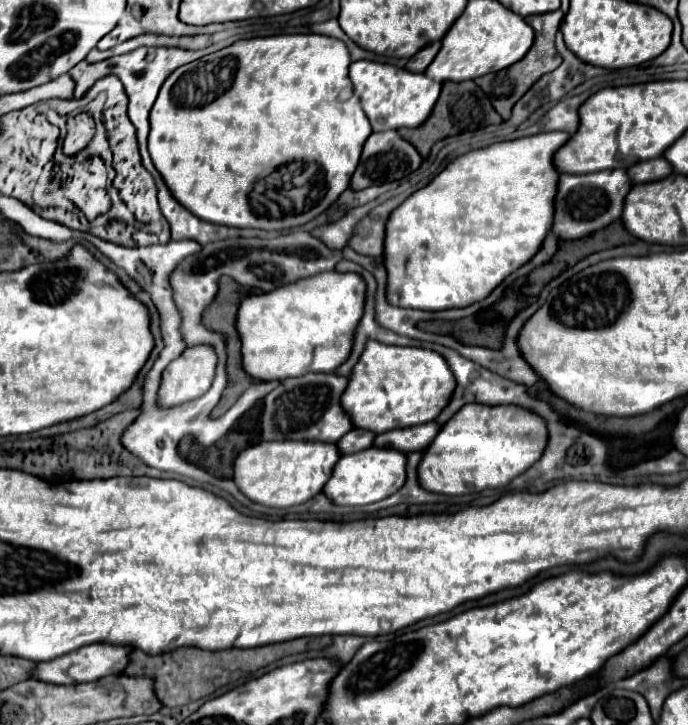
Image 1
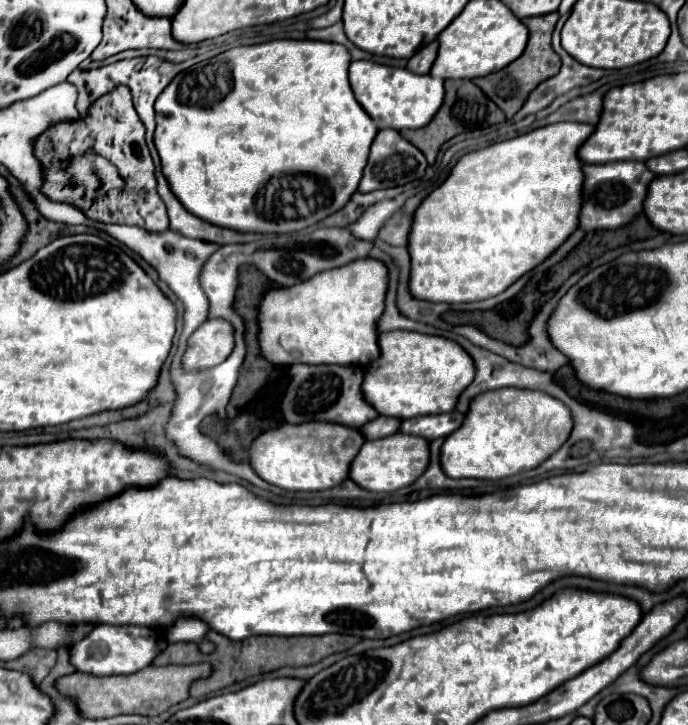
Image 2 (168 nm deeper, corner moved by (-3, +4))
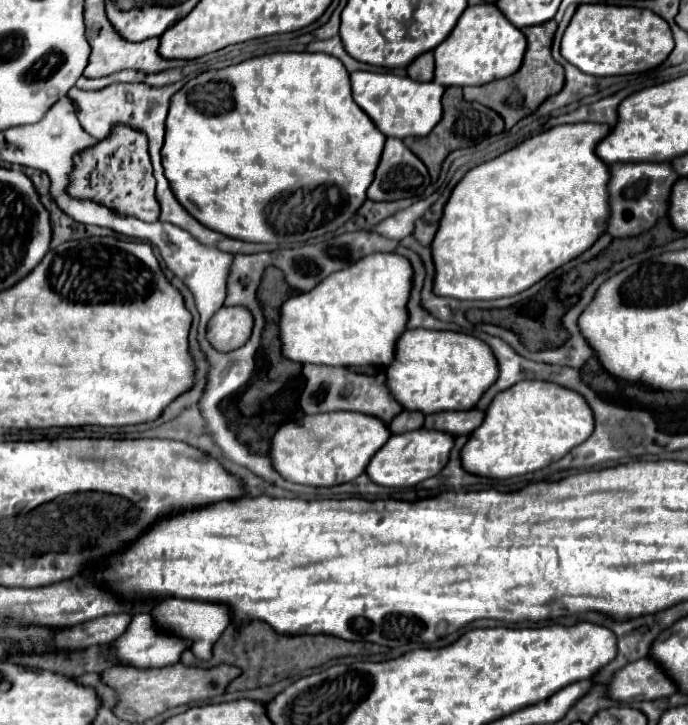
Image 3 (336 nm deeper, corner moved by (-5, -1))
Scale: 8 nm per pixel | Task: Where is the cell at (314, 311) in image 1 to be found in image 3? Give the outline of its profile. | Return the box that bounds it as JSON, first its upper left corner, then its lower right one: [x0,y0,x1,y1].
[278,253,412,367]

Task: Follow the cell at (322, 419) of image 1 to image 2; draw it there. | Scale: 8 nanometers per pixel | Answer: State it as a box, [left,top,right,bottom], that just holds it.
[282,364,378,428]

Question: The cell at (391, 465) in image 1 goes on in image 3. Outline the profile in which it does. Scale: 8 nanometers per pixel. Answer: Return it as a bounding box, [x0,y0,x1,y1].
[366,429,452,487]

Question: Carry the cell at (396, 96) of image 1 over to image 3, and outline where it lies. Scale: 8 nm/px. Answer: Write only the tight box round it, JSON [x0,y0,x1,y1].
[352,71,444,137]

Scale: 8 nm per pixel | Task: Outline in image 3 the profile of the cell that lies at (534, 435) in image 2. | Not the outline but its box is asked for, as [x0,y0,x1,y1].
[460,381,594,479]

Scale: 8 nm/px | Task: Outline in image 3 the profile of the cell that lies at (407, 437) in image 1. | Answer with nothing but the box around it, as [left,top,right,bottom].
[424,411,484,435]

